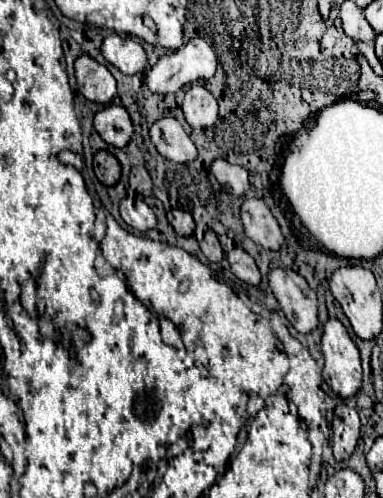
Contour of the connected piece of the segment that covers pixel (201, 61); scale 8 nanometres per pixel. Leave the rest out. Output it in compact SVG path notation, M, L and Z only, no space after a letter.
M195 36L185 46L181 46L179 50L159 58L157 64L149 68L145 80L147 80L147 86L149 86L151 92L169 94L169 92L177 92L185 84L193 84L193 82L199 82L199 80L209 80L209 78L215 76L215 72L217 72L217 56L215 56L213 48L203 38Z

